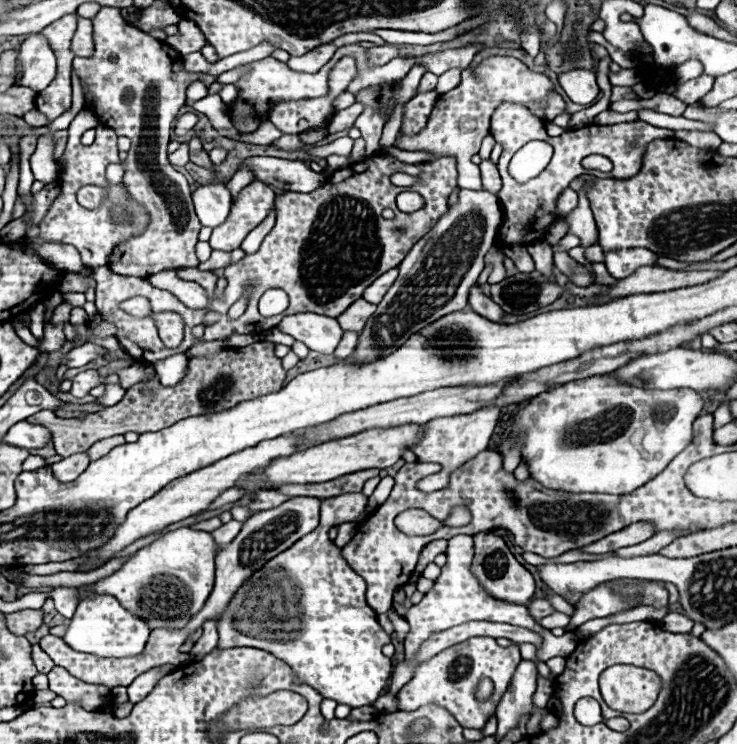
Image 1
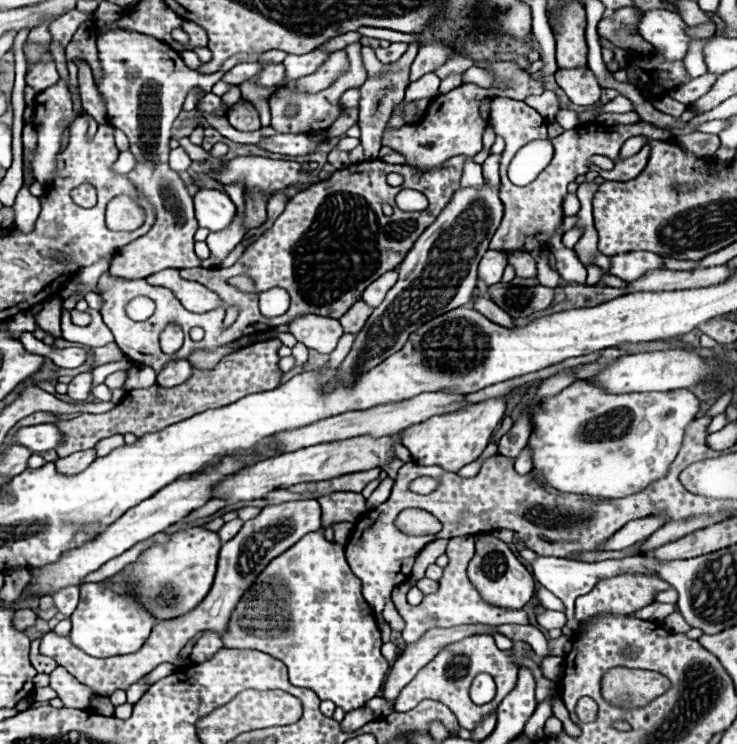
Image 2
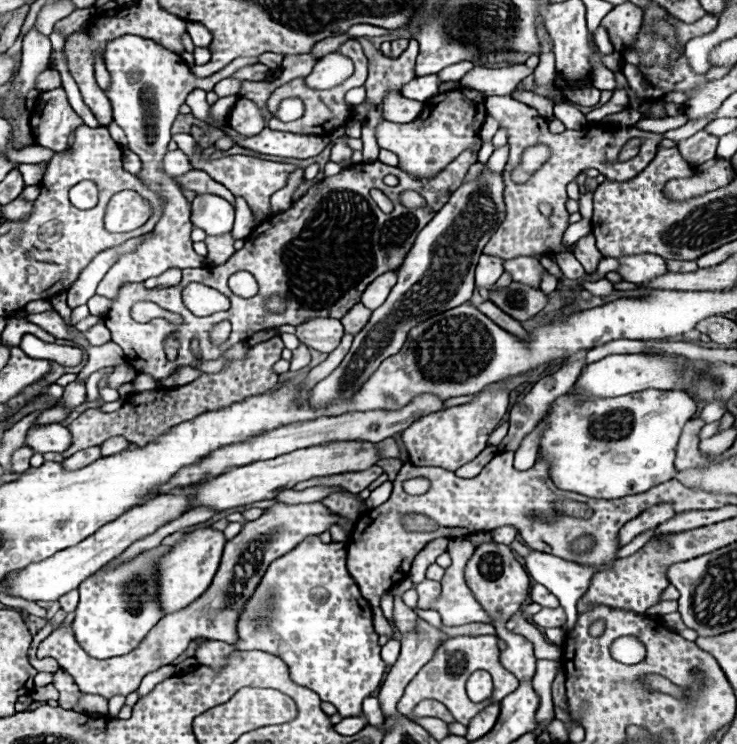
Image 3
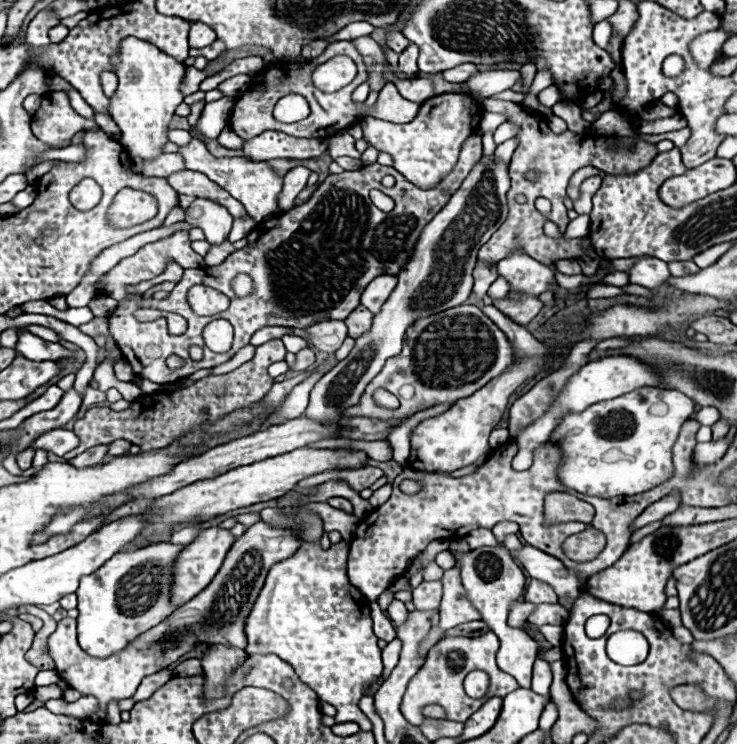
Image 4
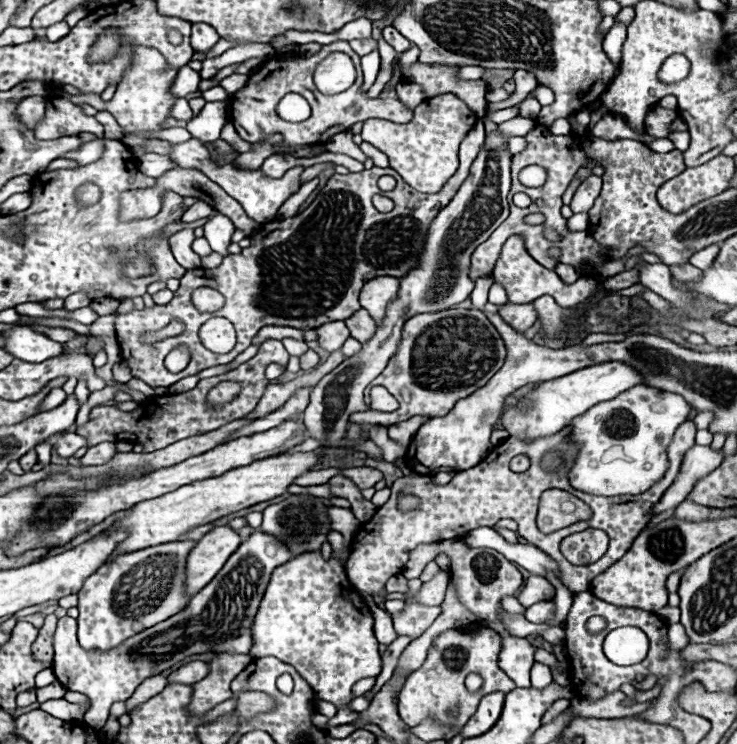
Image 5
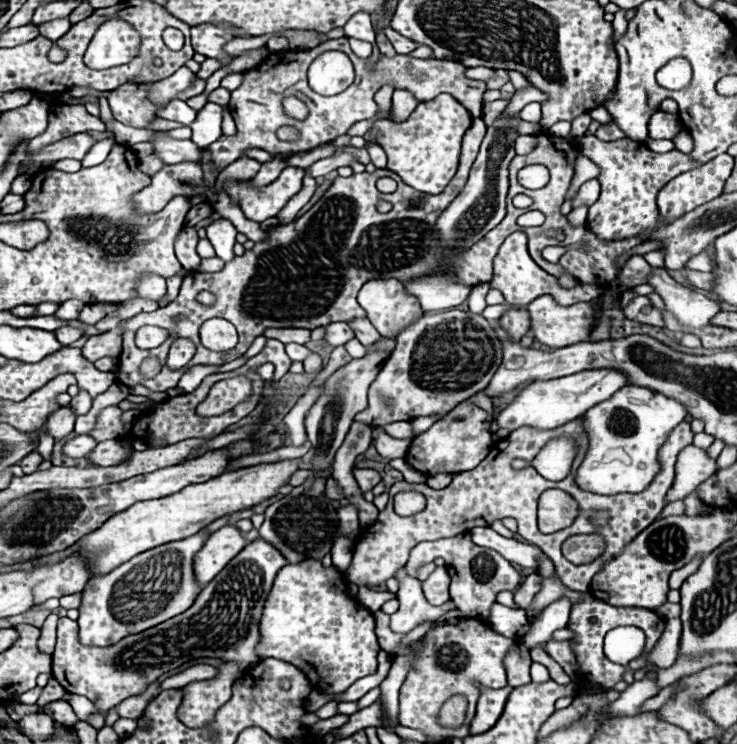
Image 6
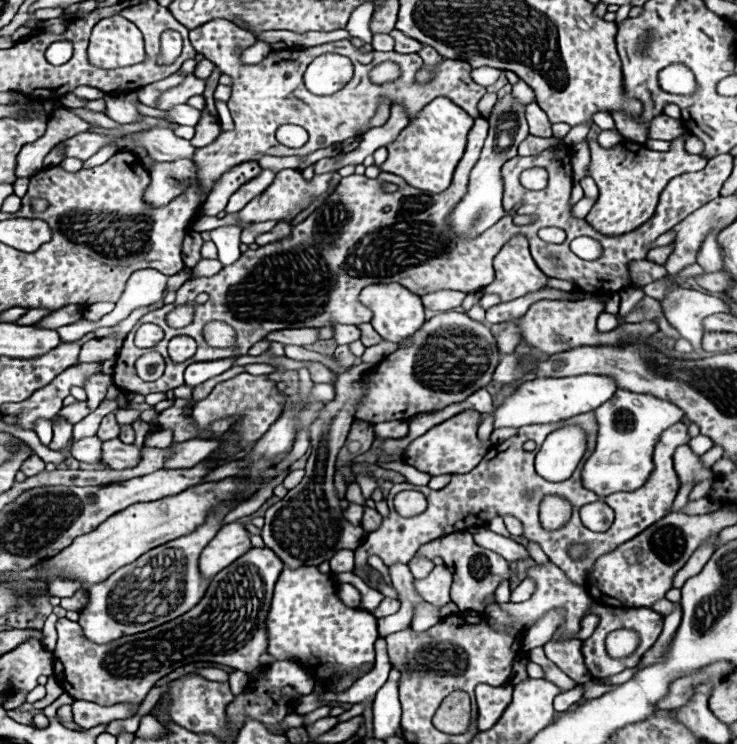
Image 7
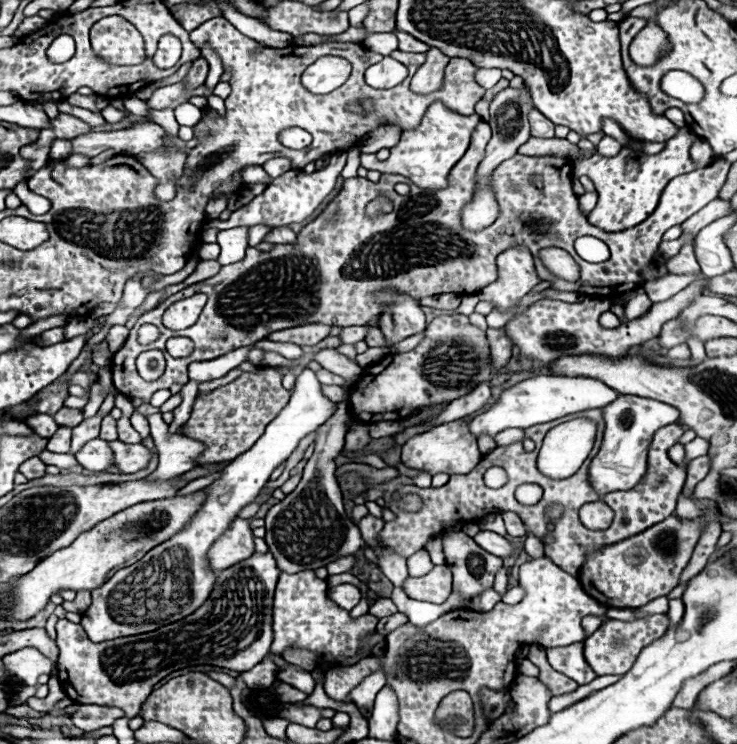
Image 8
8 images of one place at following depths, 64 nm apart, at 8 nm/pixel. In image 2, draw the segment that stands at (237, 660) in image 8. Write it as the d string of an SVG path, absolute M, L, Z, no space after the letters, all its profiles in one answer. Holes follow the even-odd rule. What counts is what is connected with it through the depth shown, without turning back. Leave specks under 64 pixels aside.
M298 500L298 502L266 506L256 518L244 522L242 530L222 546L218 558L218 572L208 596L192 612L186 612L180 618L158 622L152 628L152 634L144 642L140 652L128 656L112 656L108 660L96 660L80 652L80 648L76 648L68 640L68 636L58 636L56 632L48 632L40 642L40 654L54 658L58 666L64 666L78 682L92 688L92 692L96 692L98 696L110 696L114 690L128 690L142 676L146 676L148 672L152 672L156 666L164 662L178 666L180 650L198 632L216 632L218 636L224 636L228 630L230 614L236 608L238 600L244 596L244 592L248 592L256 576L270 564L270 560L280 556L288 548L292 548L292 544L296 544L308 532L318 532L318 530L322 530L322 510L318 500Z

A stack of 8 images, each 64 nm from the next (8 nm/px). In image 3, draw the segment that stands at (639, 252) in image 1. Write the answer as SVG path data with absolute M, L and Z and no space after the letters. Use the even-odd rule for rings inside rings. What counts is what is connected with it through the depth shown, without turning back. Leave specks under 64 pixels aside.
M636 254L620 258L618 274L632 284L650 284L656 276L664 276L666 260L654 254Z

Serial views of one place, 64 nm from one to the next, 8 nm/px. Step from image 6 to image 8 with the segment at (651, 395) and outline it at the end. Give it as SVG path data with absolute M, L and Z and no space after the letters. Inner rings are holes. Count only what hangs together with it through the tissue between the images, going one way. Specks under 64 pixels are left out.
M618 396L612 404L608 404L604 408L606 430L604 430L602 448L590 464L590 480L596 492L602 494L602 492L634 488L646 474L648 446L654 432L662 426L674 424L678 416L680 412L676 412L676 408L658 400L640 398L640 396Z

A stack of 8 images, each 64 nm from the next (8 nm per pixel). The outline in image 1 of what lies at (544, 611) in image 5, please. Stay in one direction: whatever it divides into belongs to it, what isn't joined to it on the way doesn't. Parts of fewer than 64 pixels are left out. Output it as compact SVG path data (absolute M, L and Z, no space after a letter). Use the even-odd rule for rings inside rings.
M554 612L554 614L546 616L544 620L540 620L540 626L552 630L552 628L566 628L568 622L570 622L570 616L566 616L562 612Z

